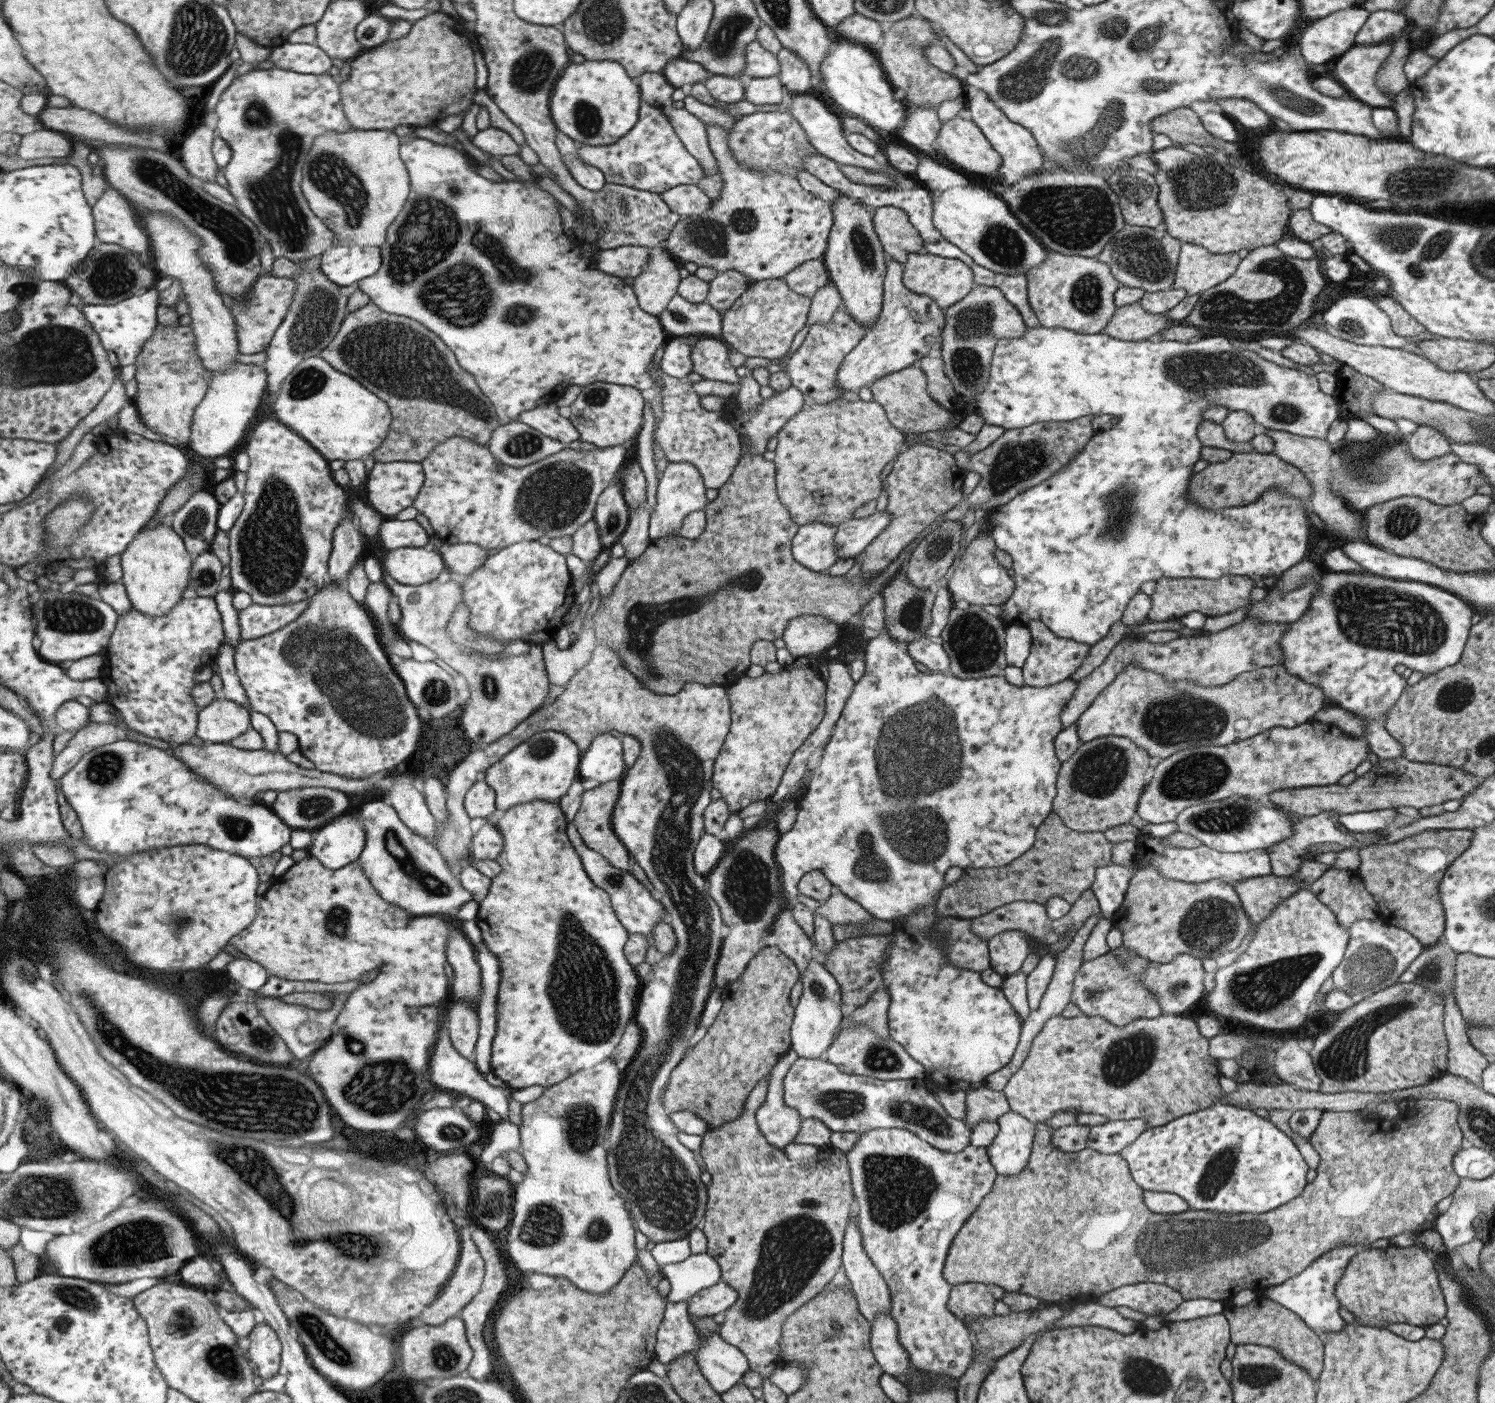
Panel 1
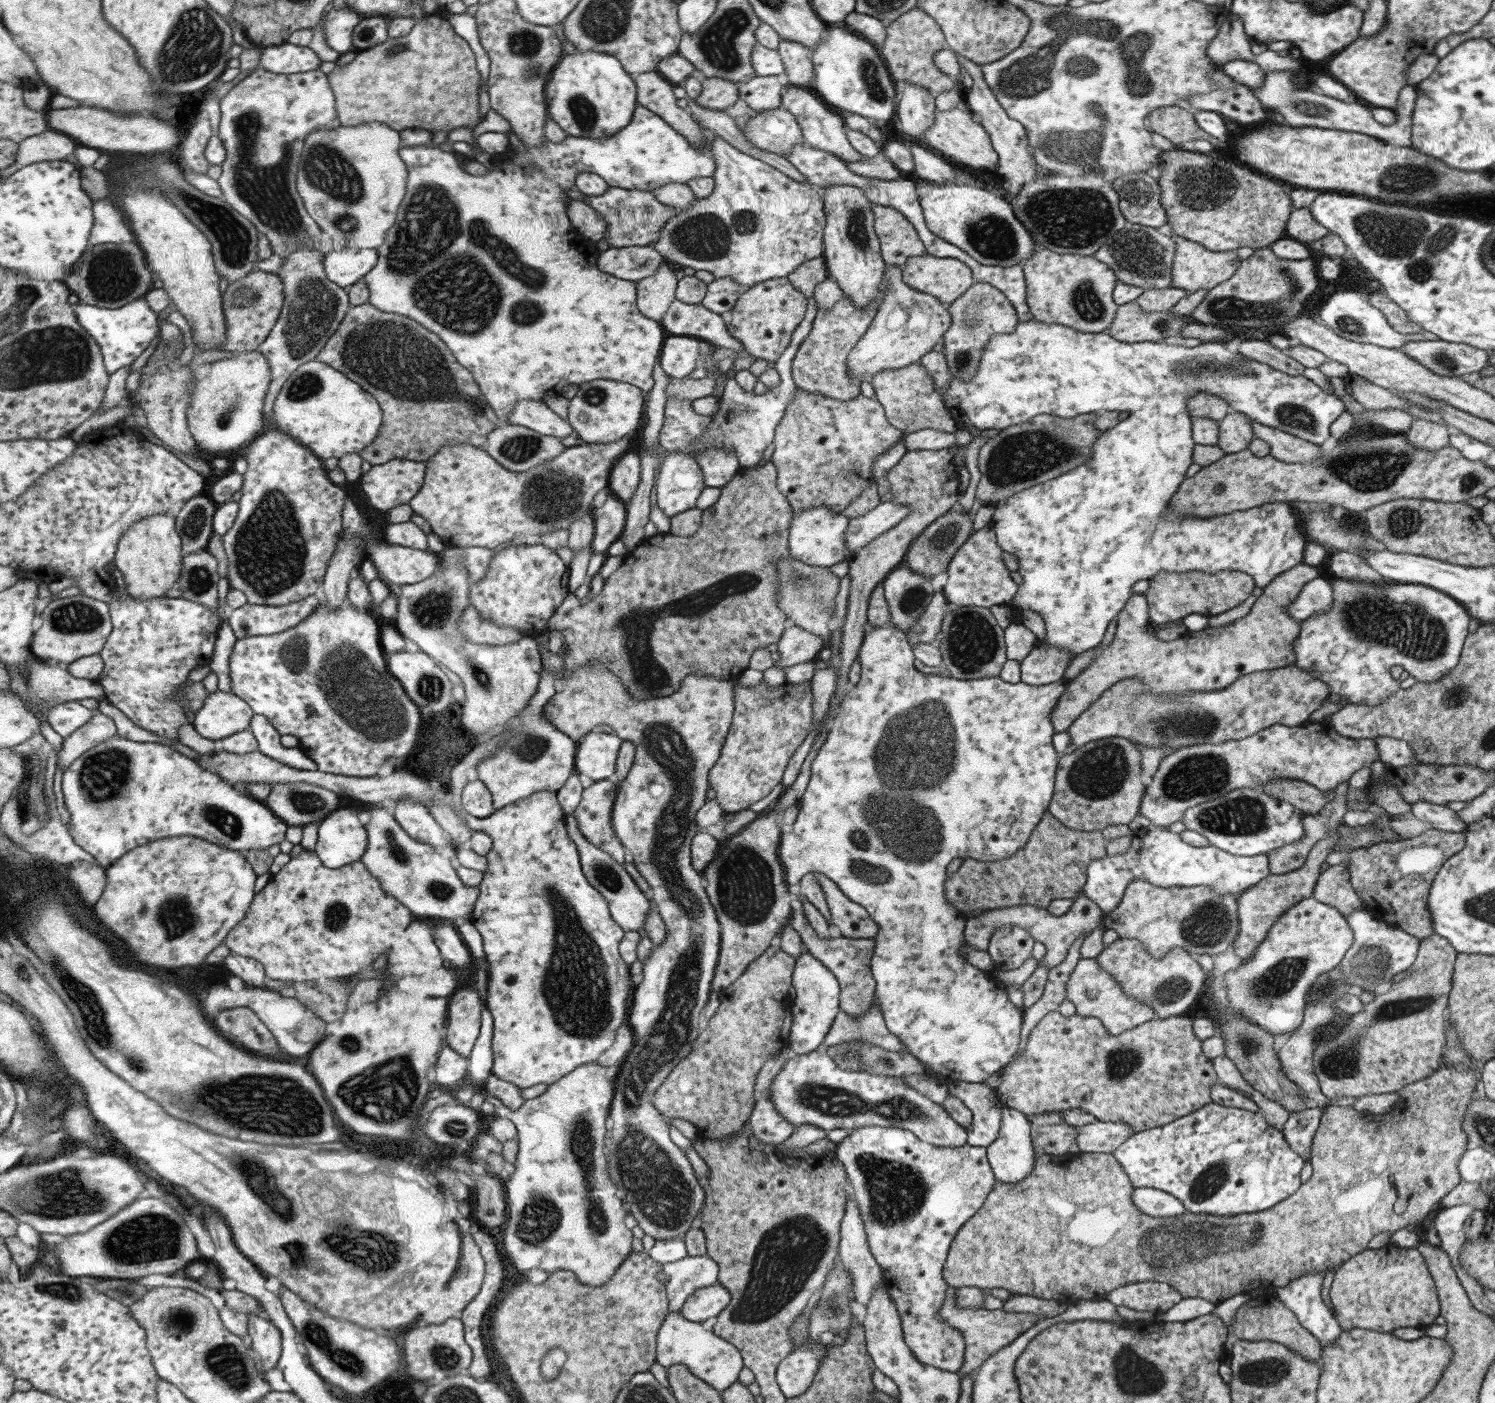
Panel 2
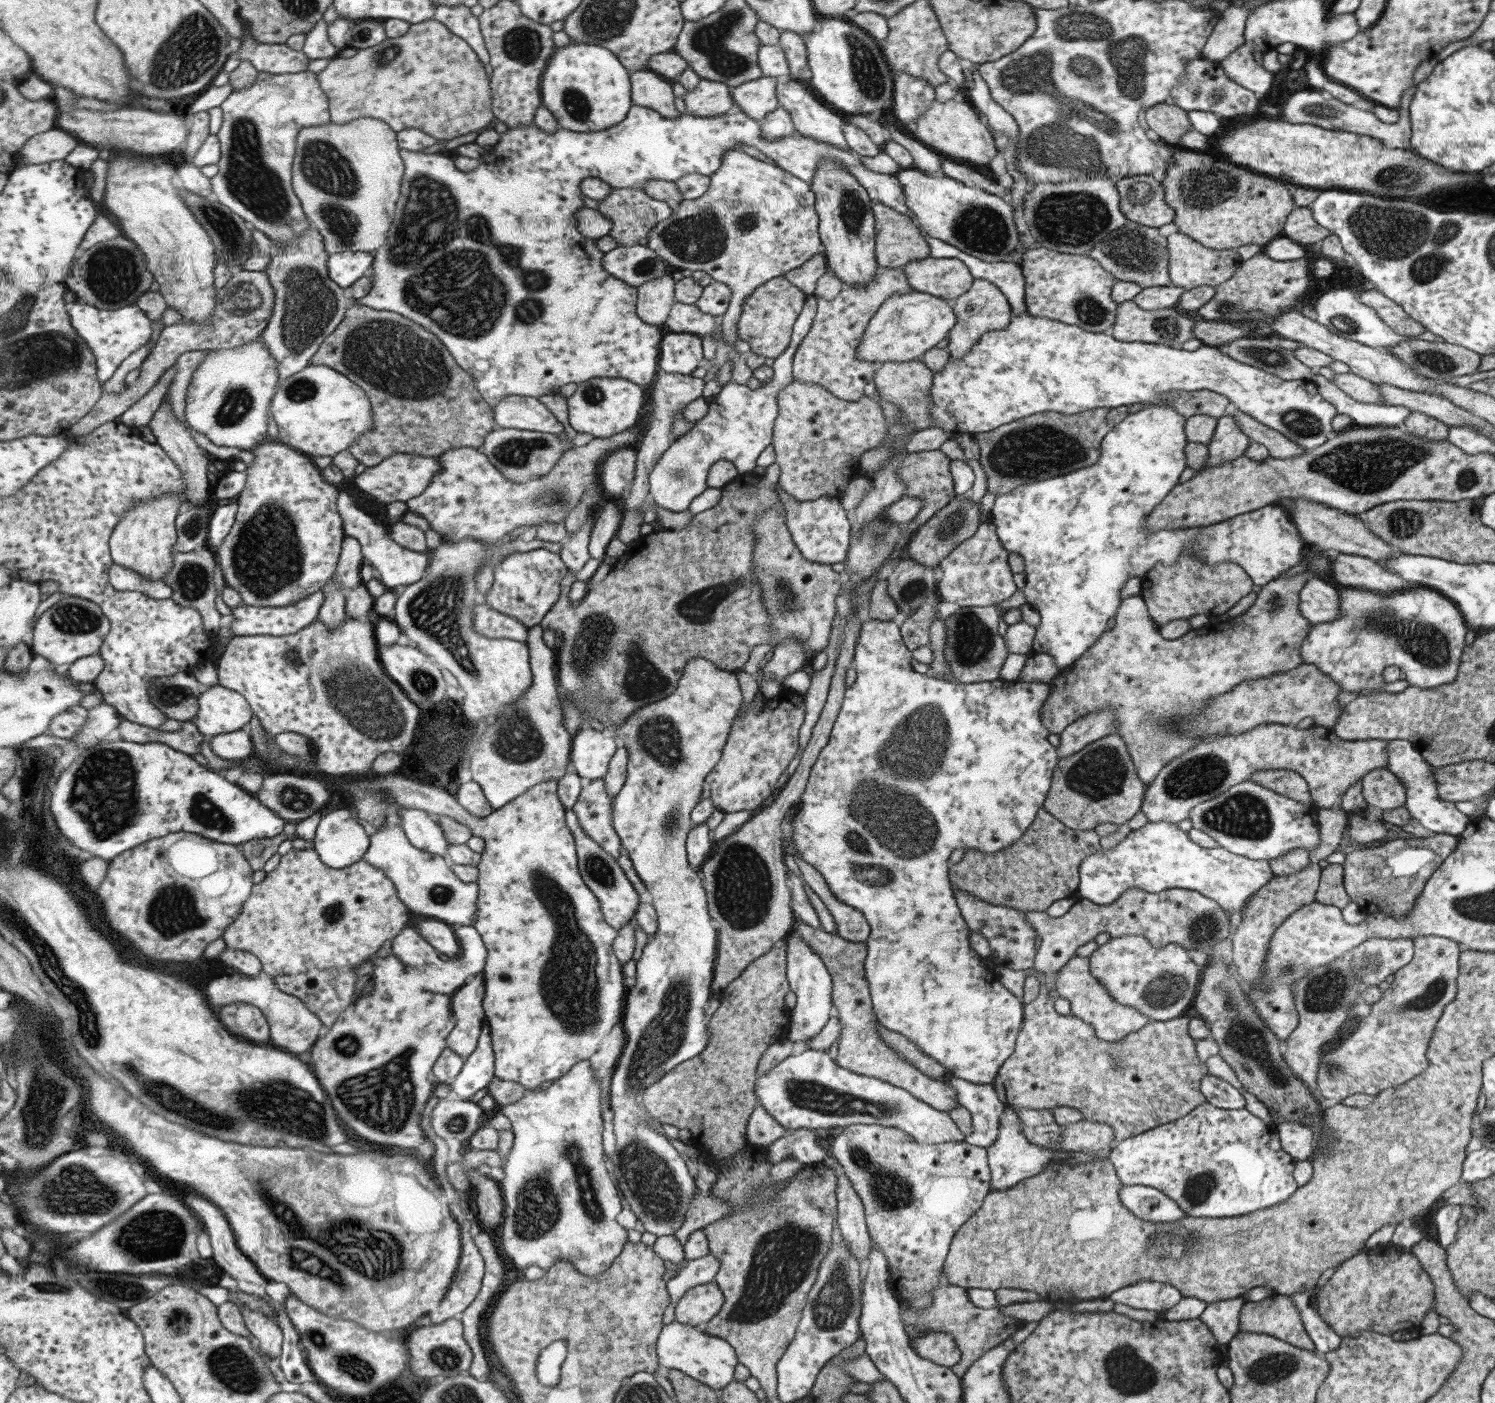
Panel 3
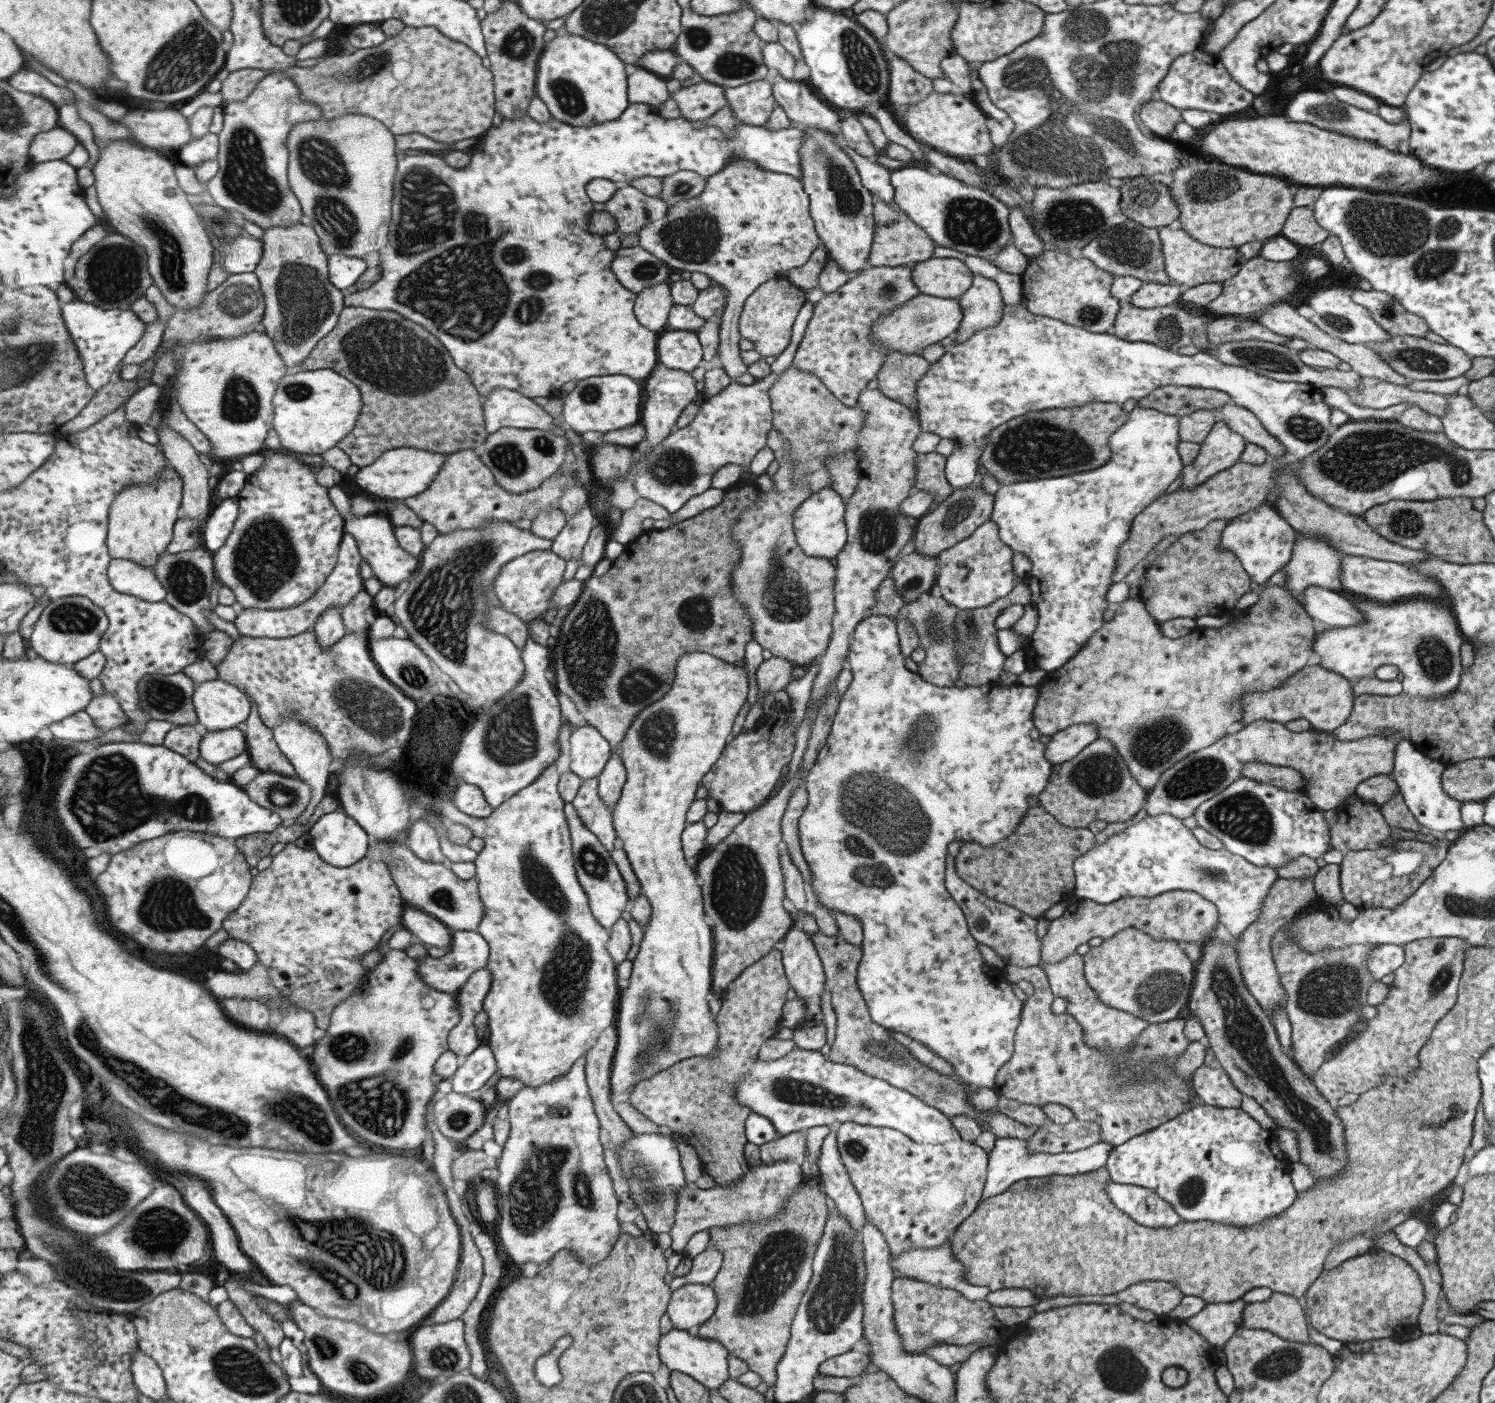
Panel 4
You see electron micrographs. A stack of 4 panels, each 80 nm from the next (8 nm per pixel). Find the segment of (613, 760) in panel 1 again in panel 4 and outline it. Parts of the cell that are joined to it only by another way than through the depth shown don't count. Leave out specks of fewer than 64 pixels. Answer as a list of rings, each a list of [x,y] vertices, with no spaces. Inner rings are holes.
[[[595,726],[575,728],[570,735],[570,770],[577,778],[601,777],[614,750],[607,737]]]

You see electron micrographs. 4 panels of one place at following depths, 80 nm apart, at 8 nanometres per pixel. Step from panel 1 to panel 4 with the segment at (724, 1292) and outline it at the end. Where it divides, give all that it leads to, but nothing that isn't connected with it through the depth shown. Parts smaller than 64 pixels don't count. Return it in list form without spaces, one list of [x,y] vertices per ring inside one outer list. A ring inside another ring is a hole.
[[[687,1284],[673,1292],[667,1313],[674,1328],[689,1330],[707,1323],[717,1310],[717,1296],[707,1284]]]

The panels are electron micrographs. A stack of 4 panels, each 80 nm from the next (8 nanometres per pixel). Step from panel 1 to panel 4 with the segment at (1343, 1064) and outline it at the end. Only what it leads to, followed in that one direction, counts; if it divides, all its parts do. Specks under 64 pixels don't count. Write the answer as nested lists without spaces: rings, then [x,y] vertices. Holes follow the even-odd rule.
[[[1427,937],[1402,947],[1403,964],[1393,971],[1393,981],[1383,1002],[1376,1006],[1376,1015],[1311,1075],[1312,1085],[1325,1100],[1337,1100],[1346,1092],[1360,1095],[1380,1084],[1384,1074],[1405,1076],[1415,1070],[1417,1054],[1435,1023],[1454,1006],[1467,942],[1457,937]]]

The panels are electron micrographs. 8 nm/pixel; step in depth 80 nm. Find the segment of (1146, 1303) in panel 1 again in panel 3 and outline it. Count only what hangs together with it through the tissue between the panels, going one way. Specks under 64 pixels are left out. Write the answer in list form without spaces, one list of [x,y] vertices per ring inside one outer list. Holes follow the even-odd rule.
[[[1140,1281],[1115,1290],[1107,1297],[1117,1304],[1137,1310],[1152,1310],[1157,1316],[1179,1302],[1181,1295],[1171,1285],[1156,1281]]]

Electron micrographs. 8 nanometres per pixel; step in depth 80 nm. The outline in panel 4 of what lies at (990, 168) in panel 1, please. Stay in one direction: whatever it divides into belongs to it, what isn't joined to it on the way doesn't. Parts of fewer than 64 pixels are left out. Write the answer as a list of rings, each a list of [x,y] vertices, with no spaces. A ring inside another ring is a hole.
[[[929,93],[925,99],[910,104],[898,114],[901,125],[905,126],[907,134],[911,135],[919,144],[931,147],[941,154],[953,156],[953,158],[965,158],[971,160],[977,154],[989,155],[994,146],[989,140],[985,127],[986,116],[970,98],[970,96],[953,96]]]

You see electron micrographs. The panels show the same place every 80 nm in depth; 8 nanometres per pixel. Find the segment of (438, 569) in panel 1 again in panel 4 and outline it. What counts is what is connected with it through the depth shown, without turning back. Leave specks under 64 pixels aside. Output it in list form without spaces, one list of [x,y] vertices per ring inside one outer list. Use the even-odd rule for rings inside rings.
[[[336,485],[329,487],[329,496],[335,504],[335,508],[339,510],[339,514],[345,520],[345,533],[352,534],[357,539],[357,546],[360,548],[360,553],[367,561],[376,577],[384,582],[386,586],[396,587],[397,584],[410,580],[414,573],[417,573],[421,563],[420,557],[414,557],[407,549],[404,549],[399,544],[396,536],[396,527],[391,523],[389,517],[381,517],[379,514],[371,514],[369,516],[354,516],[350,510],[349,499],[345,493]]]

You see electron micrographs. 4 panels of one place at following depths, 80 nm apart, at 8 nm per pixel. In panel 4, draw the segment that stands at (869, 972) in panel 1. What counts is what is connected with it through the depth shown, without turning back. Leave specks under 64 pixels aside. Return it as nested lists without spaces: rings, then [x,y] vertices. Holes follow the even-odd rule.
[[[819,929],[814,934],[807,935],[812,940],[820,958],[825,988],[830,992],[830,1003],[836,1018],[835,1038],[826,1056],[830,1061],[849,1064],[863,1074],[879,1077],[891,1086],[903,1089],[916,1099],[922,1100],[927,1106],[936,1108],[946,1117],[967,1115],[979,1126],[985,1125],[995,1138],[1029,1138],[1038,1129],[1033,1125],[1021,1124],[997,1111],[976,1110],[968,1100],[969,1083],[961,1080],[954,1073],[939,1074],[928,1066],[923,1066],[905,1047],[900,1046],[890,1037],[889,1030],[875,1024],[870,1019],[866,1002],[856,984],[857,965],[862,955],[860,947],[845,942],[839,936],[825,936]]]

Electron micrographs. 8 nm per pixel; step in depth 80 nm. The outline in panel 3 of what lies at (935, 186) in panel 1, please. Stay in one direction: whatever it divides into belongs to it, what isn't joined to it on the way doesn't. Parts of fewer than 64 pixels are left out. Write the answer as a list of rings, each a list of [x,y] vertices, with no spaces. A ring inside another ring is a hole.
[[[882,123],[888,130],[890,140],[896,142],[906,148],[909,154],[912,156],[912,168],[924,171],[927,175],[941,175],[943,174],[942,168],[939,164],[939,156],[937,153],[929,152],[929,148],[925,147],[919,141],[912,139],[910,136],[903,135],[900,131],[897,131],[893,125],[889,123]]]

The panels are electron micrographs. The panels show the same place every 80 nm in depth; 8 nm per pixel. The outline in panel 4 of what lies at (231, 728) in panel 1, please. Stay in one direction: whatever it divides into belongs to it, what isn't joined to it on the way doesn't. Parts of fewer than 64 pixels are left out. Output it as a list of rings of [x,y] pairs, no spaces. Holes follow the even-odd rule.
[[[219,678],[197,683],[193,702],[200,727],[211,732],[245,723],[255,705],[242,689]]]

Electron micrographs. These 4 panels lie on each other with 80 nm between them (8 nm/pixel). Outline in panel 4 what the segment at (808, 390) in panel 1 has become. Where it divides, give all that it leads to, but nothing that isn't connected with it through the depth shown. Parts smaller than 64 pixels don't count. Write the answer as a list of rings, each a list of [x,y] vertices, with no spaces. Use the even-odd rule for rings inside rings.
[[[911,264],[873,266],[829,294],[818,286],[804,292],[811,304],[811,319],[794,354],[793,366],[815,375],[845,407],[853,407],[865,384],[873,380],[890,352],[871,339],[871,326],[919,294],[911,280]]]

